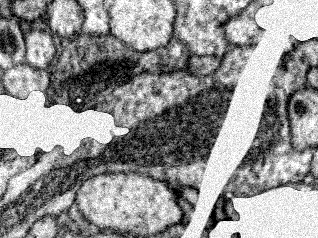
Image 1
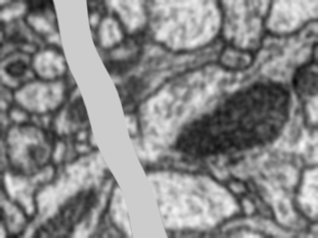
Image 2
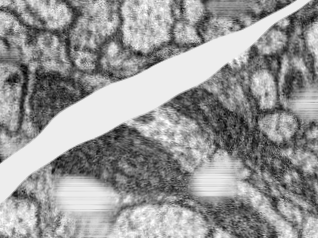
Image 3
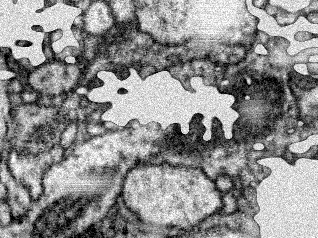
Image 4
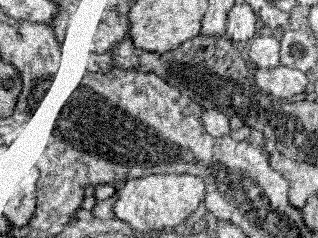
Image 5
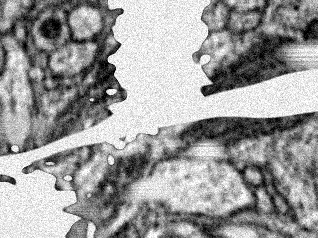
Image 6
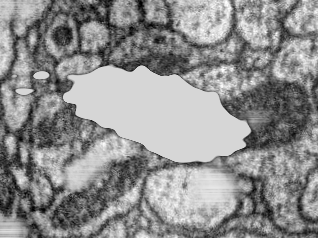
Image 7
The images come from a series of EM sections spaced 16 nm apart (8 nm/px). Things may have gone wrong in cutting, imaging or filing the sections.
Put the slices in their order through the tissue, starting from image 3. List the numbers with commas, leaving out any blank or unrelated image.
3, 1, 5, 7, 6, 4, 2

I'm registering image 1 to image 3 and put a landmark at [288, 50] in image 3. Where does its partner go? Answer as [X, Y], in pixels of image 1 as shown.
[8, 15]

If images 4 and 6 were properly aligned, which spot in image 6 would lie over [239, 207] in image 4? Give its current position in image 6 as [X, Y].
[278, 209]

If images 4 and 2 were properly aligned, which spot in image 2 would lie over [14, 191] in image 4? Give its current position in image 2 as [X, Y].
[9, 211]

